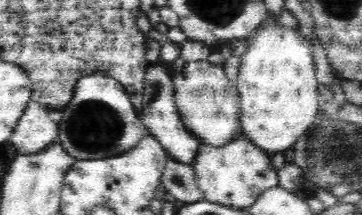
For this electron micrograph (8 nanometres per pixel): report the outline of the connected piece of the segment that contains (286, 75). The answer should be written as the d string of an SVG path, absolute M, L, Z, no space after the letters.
M264 23L255 31L252 43L241 55L236 87L240 97L242 135L261 150L274 155L293 147L300 137L315 123L319 113L319 83L315 76L313 47L297 28L288 29L274 23Z

